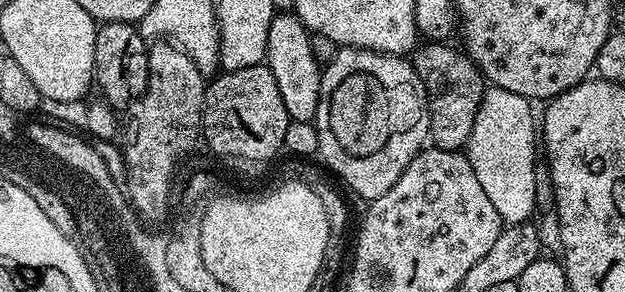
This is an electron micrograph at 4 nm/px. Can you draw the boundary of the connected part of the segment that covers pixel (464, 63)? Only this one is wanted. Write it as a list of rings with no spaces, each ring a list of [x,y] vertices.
[[[421,43],[413,50],[411,60],[413,70],[419,75],[419,79],[425,88],[425,94],[429,100],[429,136],[432,144],[439,149],[464,150],[469,143],[471,127],[475,123],[475,115],[479,111],[479,103],[483,99],[487,82],[481,75],[477,64],[470,59],[460,48],[452,49],[449,43]]]

